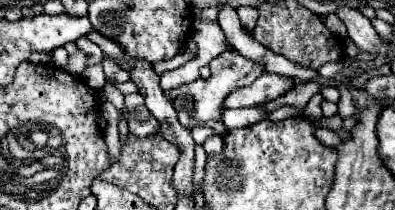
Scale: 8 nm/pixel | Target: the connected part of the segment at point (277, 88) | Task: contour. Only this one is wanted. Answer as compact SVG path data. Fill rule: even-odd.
M264 73L252 85L232 91L224 99L224 109L264 105L264 103L284 95L292 87L294 87L294 81L288 79L288 77L280 77L280 75L274 75L274 73Z

